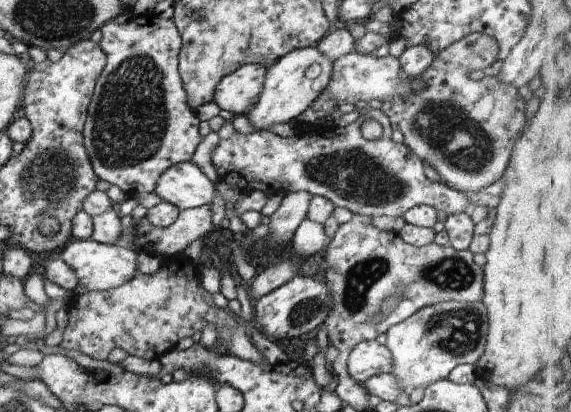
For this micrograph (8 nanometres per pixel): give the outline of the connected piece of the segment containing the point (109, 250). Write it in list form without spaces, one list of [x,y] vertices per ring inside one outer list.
[[[92,237],[85,240],[77,239],[63,248],[61,259],[75,271],[78,286],[90,291],[108,290],[127,283],[135,277],[137,270],[137,256],[139,252],[124,244],[104,244]]]

